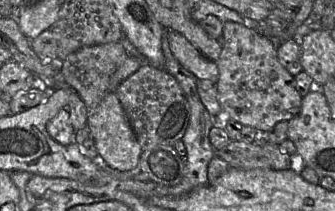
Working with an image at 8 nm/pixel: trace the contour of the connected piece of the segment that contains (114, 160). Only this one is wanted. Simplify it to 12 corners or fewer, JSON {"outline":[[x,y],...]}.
{"outline":[[109,92],[87,126],[102,164],[137,171],[141,146]]}

